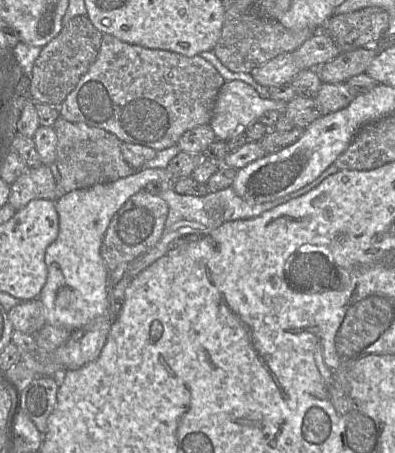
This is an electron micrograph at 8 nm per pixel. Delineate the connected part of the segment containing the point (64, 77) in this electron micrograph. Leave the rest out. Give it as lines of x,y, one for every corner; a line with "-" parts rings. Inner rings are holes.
76,16
64,25
61,32
42,48
34,63
31,99
36,103
60,106
97,59
102,36
87,16

